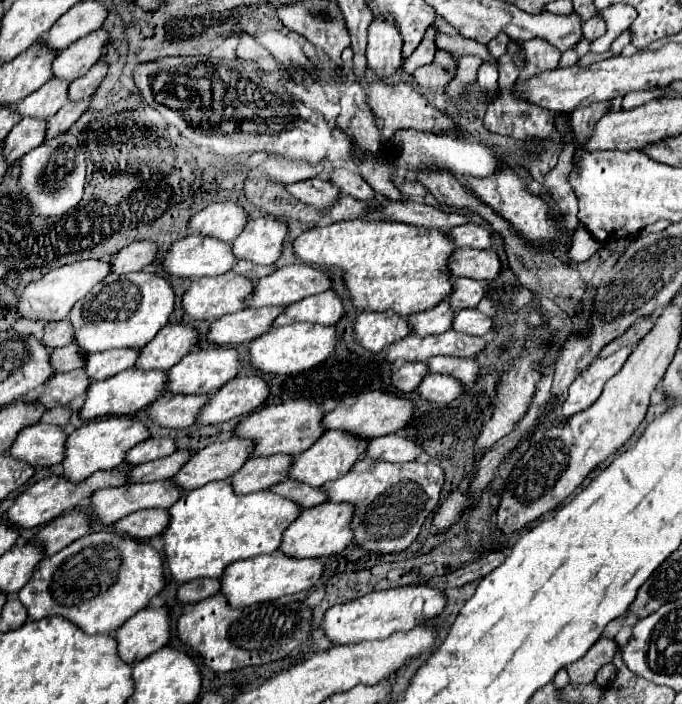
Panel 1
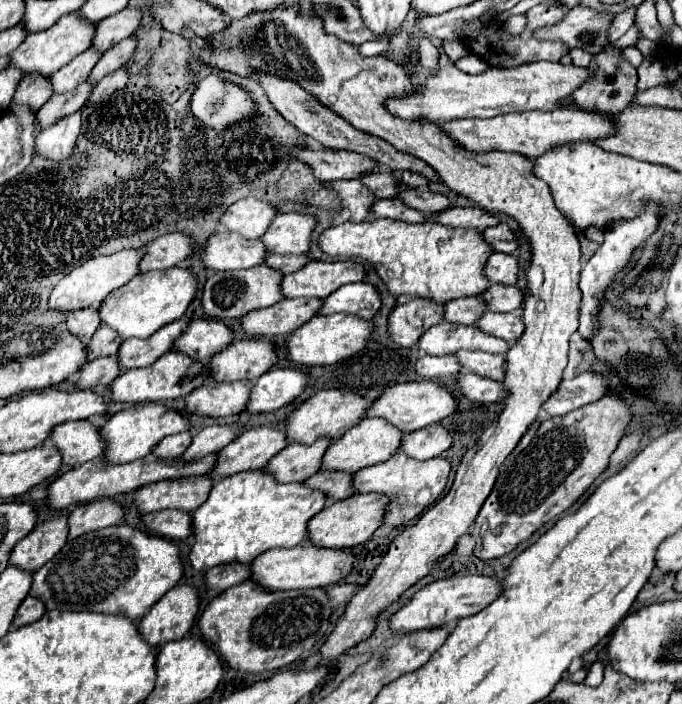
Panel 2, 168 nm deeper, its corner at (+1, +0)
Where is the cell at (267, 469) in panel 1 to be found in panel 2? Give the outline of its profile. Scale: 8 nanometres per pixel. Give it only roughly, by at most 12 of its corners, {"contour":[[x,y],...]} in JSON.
{"contour":[[329,440],[289,444],[263,470],[277,482],[303,482]]}

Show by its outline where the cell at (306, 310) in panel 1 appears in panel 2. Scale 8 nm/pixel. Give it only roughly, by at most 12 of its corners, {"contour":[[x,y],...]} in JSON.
{"contour":[[355,282],[321,300],[317,314],[345,312],[371,320],[381,300],[371,284]]}

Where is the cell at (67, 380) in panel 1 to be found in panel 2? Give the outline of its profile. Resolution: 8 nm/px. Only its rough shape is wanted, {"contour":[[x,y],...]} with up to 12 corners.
{"contour":[[113,356],[87,362],[75,390],[111,384],[119,376]]}

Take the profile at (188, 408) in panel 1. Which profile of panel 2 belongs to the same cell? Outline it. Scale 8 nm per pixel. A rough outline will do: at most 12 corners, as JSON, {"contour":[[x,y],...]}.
{"contour":[[205,382],[185,398],[187,414],[235,416],[249,384]]}

